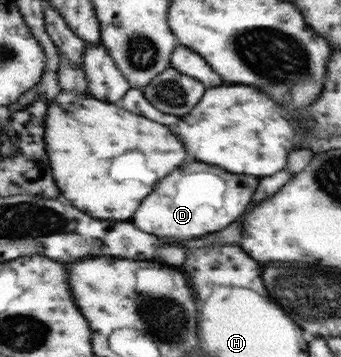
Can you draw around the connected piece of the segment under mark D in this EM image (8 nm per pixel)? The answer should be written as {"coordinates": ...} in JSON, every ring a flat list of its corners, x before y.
{"coordinates":[[191,160,155,186,131,221,141,230,167,240,189,242,231,226,246,213,259,185,259,177,229,174,223,168]]}

